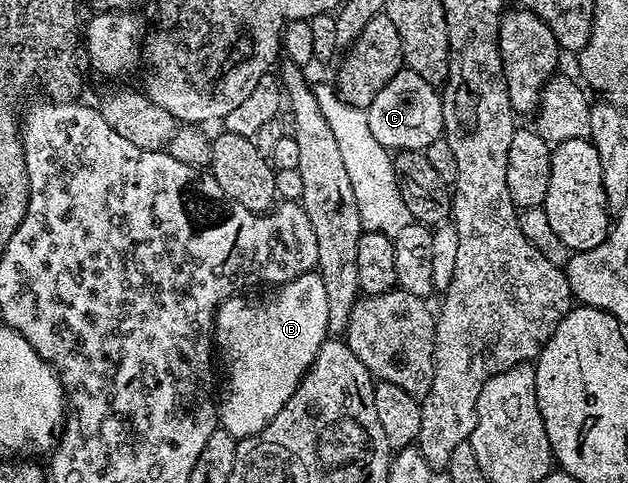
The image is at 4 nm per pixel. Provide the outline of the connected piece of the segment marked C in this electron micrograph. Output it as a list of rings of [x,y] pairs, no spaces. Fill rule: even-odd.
[[[401,69],[378,89],[378,93],[366,104],[370,133],[378,140],[378,145],[397,151],[422,151],[441,139],[444,134],[442,121],[442,101],[437,84],[422,81],[418,73]]]

